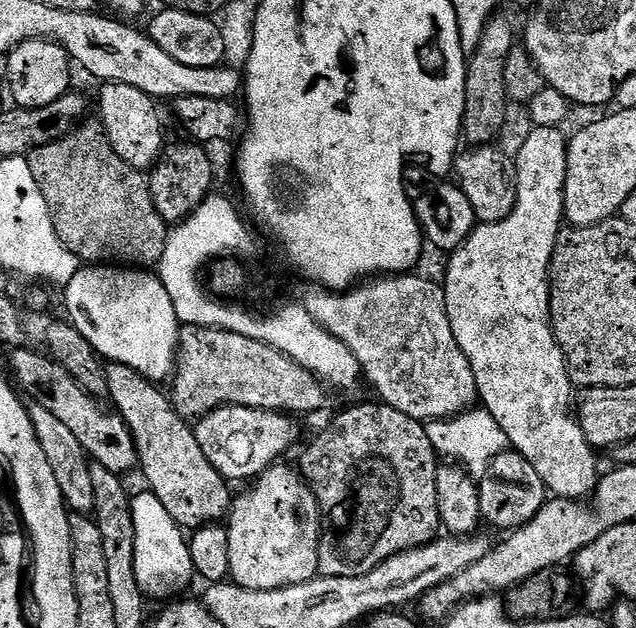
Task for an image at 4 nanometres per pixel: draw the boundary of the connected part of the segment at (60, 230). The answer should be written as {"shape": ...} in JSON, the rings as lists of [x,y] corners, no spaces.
{"shape":[[[89,123],[54,144],[34,148],[27,156],[31,174],[47,198],[57,237],[86,265],[152,269],[161,263],[170,229],[155,210],[148,179],[115,154],[100,123]]]}

